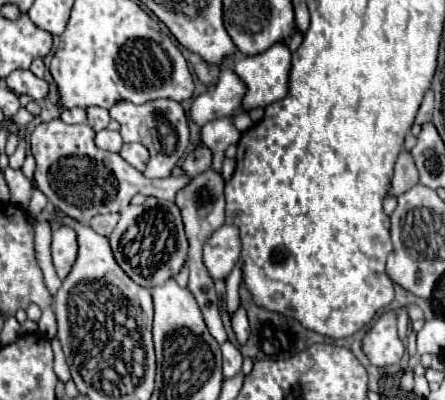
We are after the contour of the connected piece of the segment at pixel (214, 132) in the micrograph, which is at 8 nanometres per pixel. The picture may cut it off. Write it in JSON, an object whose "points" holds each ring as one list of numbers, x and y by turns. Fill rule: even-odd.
{"points":[[228,117,210,121,202,127,200,131,202,143,212,151,212,169,216,173,222,173,222,161,224,161,224,151,228,145,240,141,240,131,234,127,234,123]]}

